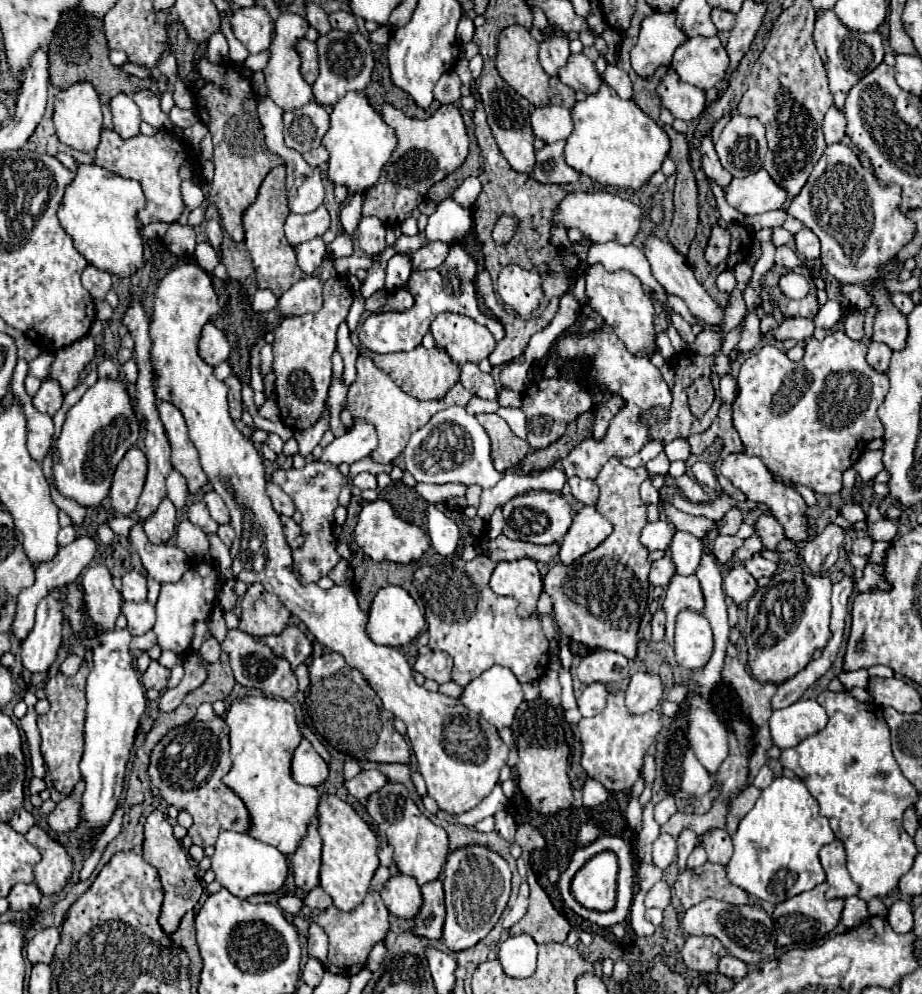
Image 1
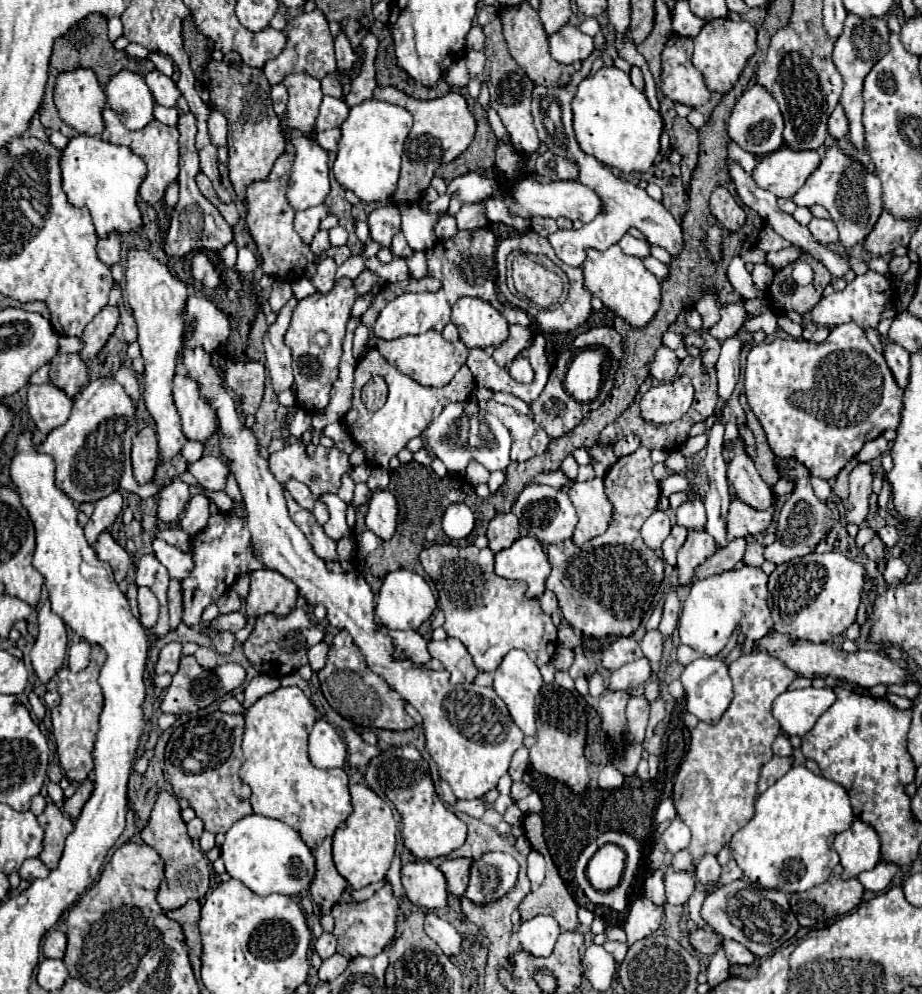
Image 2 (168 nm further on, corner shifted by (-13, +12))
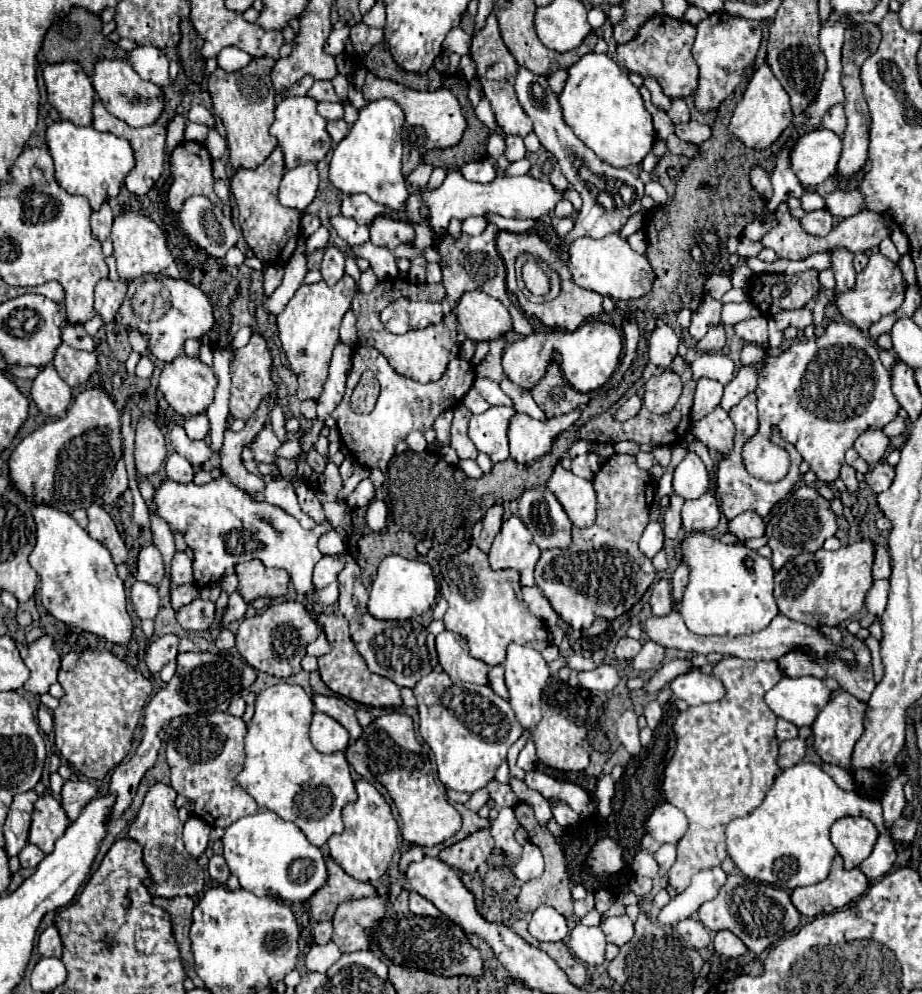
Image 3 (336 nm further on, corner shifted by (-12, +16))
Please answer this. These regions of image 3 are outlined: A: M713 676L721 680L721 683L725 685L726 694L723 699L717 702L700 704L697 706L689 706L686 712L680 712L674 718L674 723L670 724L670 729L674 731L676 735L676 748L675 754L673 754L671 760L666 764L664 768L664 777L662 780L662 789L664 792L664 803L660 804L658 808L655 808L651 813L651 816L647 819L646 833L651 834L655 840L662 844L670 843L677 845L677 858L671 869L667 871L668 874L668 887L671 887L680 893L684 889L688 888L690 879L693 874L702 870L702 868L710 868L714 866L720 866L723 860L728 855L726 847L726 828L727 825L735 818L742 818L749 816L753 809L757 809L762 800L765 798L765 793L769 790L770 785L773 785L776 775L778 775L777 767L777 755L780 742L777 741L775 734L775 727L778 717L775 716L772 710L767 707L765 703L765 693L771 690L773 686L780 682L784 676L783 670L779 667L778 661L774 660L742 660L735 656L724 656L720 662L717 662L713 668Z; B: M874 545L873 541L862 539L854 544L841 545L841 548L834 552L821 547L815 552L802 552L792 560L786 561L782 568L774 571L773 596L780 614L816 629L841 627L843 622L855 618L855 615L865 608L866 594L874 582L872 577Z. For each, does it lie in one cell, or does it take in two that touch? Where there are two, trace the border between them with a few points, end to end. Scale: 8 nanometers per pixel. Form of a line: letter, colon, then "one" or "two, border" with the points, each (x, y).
A: two, border (665, 801), (675, 805), (684, 814), (687, 821), (686, 831), (676, 844)
B: one

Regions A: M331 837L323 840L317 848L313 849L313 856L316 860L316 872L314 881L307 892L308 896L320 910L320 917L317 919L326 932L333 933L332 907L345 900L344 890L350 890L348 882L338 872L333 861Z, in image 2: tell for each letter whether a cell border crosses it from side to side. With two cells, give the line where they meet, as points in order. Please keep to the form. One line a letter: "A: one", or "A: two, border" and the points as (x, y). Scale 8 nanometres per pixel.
A: one

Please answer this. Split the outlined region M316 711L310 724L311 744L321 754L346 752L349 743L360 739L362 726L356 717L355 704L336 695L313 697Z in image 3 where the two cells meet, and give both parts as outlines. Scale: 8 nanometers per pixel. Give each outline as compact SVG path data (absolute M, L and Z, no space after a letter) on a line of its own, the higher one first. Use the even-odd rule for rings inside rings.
M315 693L313 697L316 711L323 712L327 716L331 716L333 720L346 728L351 742L360 739L363 732L362 726L356 717L355 704L351 704L348 699L336 695L323 696Z
M315 711L311 719L309 736L314 748L326 755L344 753L351 743L346 728L331 716L318 711Z

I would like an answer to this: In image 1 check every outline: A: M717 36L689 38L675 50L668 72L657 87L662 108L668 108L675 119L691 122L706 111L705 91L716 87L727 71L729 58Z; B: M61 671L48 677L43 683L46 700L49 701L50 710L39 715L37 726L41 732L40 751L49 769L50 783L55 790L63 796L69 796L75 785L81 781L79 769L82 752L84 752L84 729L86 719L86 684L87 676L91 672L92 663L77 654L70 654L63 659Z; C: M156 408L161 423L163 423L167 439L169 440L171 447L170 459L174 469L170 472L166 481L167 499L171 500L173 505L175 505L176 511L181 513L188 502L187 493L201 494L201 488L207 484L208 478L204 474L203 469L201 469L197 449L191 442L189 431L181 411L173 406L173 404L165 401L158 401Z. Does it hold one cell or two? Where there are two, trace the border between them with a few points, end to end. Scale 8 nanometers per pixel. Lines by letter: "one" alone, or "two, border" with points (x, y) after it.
A: two, border (670, 66), (684, 81), (700, 87), (704, 91)
B: two, border (84, 660), (74, 674), (66, 675), (60, 672)
C: two, border (174, 470), (184, 479), (188, 491)

